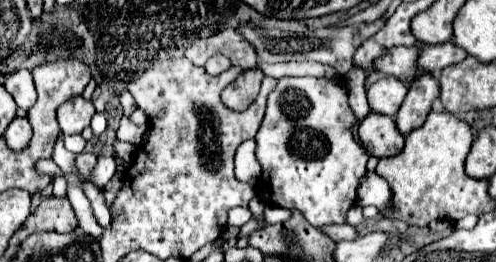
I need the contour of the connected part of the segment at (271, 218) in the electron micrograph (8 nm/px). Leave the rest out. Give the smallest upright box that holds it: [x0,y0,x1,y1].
[264,204,291,224]

